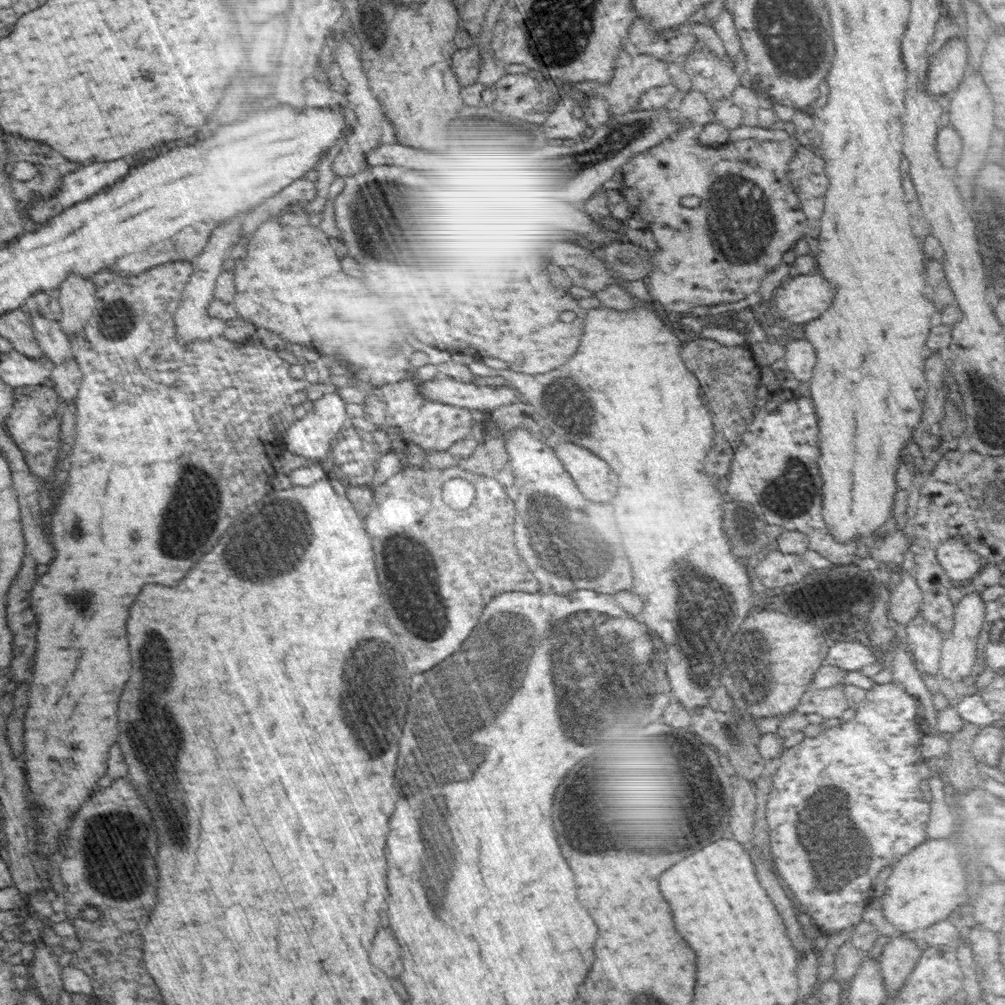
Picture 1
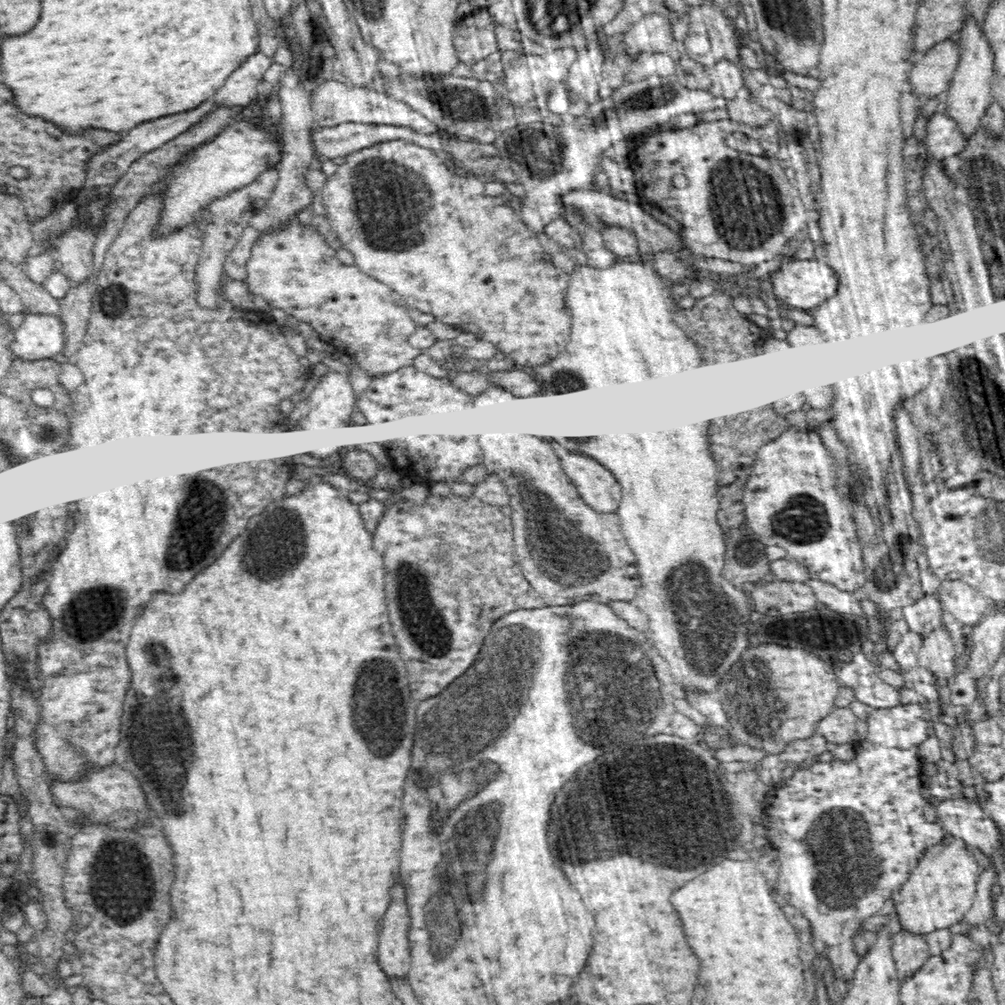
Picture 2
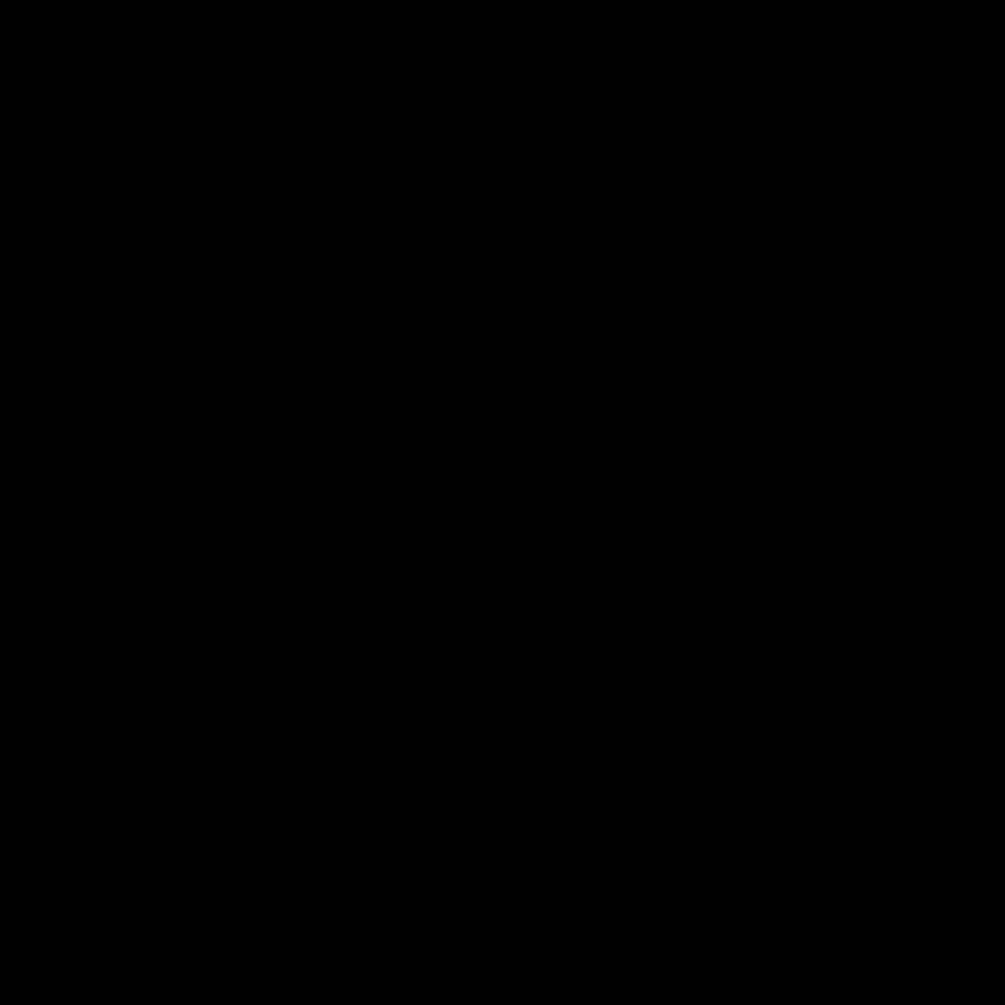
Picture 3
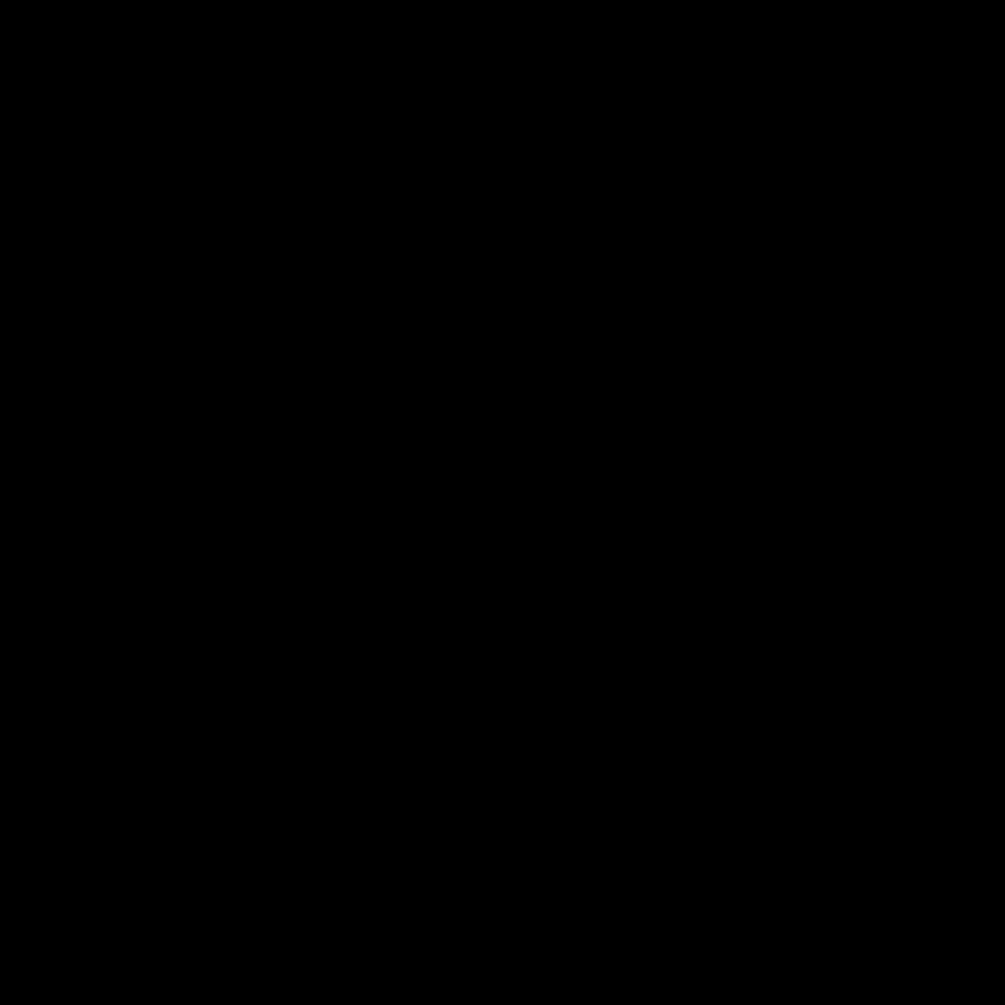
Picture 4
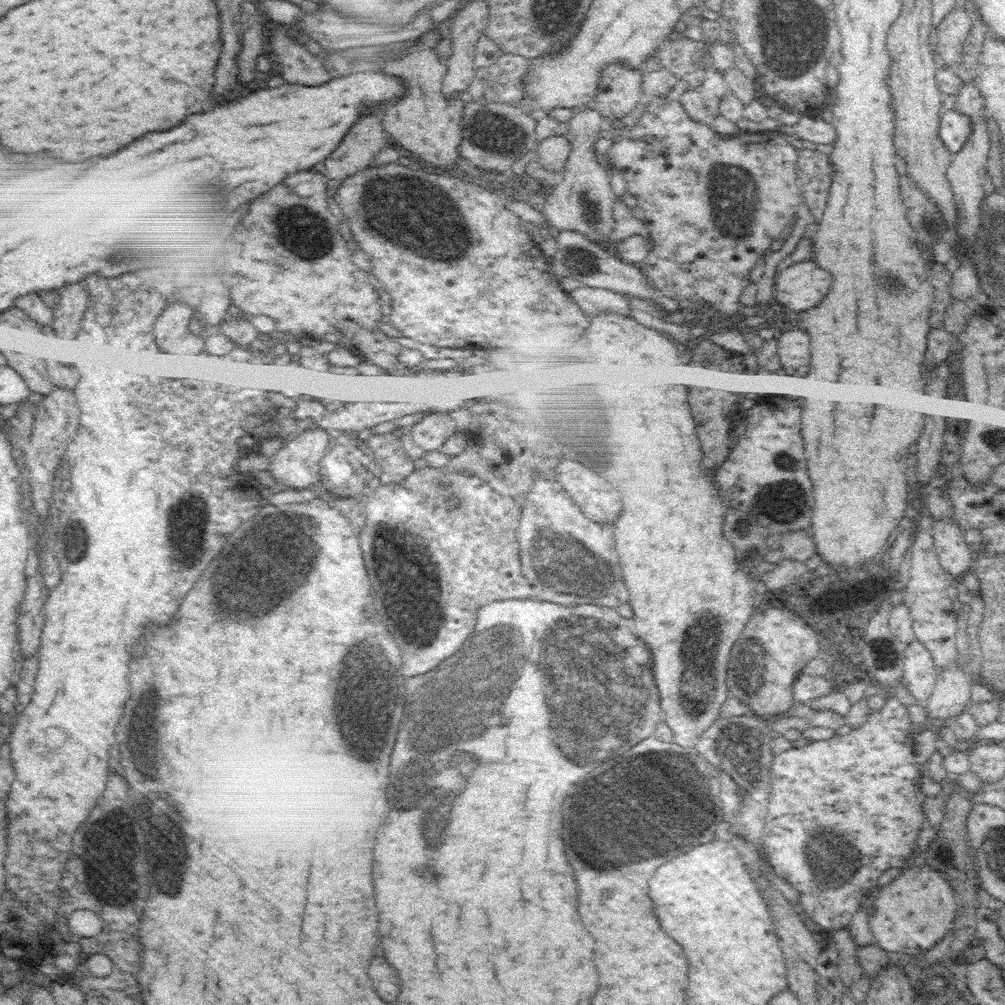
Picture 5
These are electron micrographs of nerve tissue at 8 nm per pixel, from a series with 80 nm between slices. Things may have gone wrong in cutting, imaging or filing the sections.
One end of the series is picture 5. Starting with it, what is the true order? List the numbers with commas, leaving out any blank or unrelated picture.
5, 1, 2

